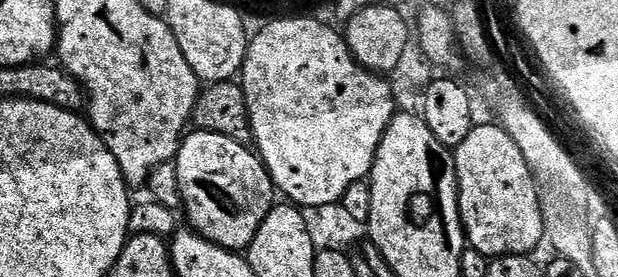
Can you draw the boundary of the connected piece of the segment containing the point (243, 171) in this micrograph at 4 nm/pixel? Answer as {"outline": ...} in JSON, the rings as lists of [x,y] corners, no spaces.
{"outline":[[[196,129],[181,140],[174,158],[179,198],[191,230],[232,252],[247,250],[252,236],[274,207],[272,177],[265,169],[264,162],[249,149],[245,142]]]}

